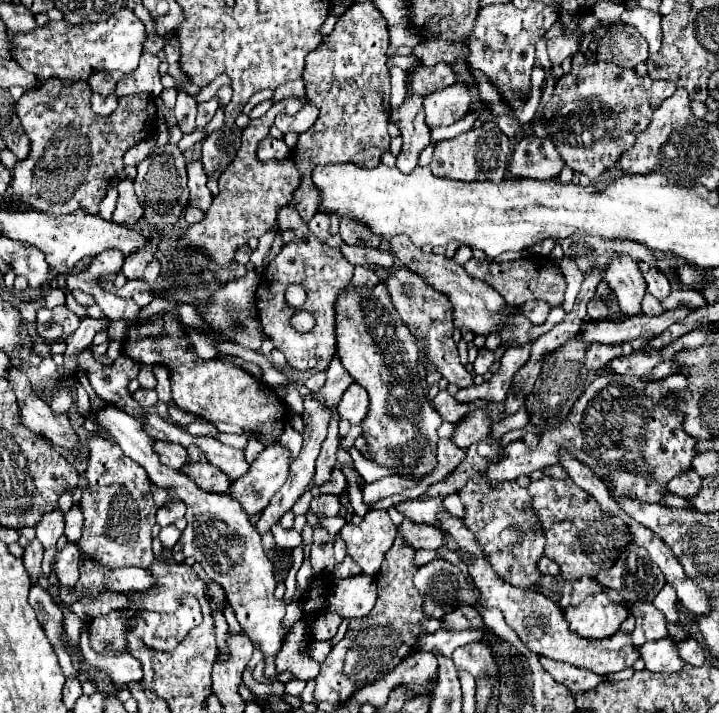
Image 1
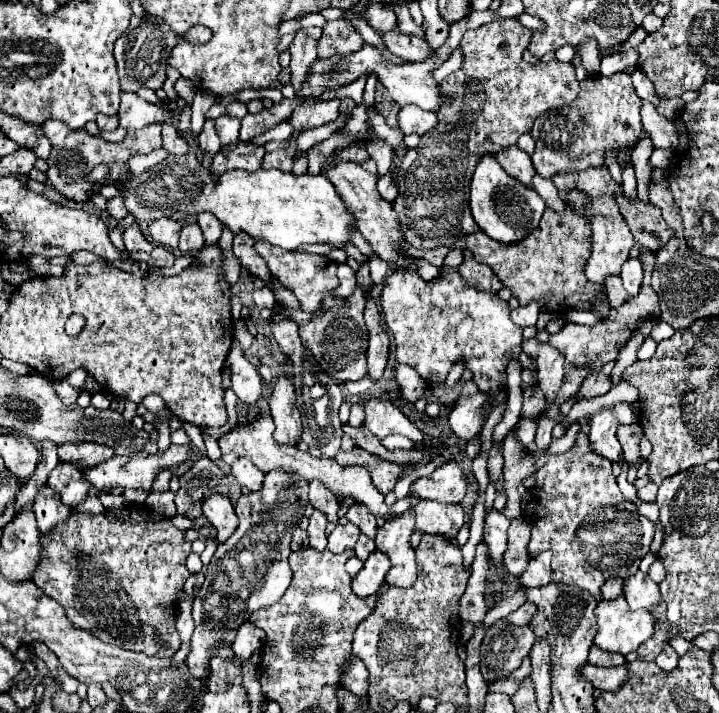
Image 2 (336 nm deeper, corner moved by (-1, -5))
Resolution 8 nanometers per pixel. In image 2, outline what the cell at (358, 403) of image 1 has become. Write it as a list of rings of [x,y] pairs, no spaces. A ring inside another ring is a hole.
[[[372,398],[370,402],[366,402],[364,408],[366,408],[366,422],[364,422],[364,426],[372,434],[376,434],[380,440],[390,436],[390,434],[402,434],[402,436],[410,438],[416,444],[424,442],[424,434],[390,400]]]

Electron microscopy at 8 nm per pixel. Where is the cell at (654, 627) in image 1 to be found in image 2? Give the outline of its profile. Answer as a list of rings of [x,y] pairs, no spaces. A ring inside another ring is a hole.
[[[636,572],[634,576],[628,576],[624,580],[624,598],[630,610],[640,610],[640,608],[650,610],[656,604],[656,600],[660,600],[658,584],[652,582],[644,572]]]

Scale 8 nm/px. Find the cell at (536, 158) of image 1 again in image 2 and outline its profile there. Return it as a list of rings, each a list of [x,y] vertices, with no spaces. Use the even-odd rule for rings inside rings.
[[[618,196],[618,204],[622,204],[622,216],[638,246],[656,252],[674,236],[674,230],[664,222],[654,204],[644,204],[640,200],[630,202],[624,196]]]

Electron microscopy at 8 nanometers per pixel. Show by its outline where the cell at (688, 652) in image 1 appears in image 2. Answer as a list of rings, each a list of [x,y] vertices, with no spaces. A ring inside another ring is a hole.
[[[664,646],[664,650],[656,656],[656,664],[662,668],[662,670],[666,670],[666,672],[670,672],[674,666],[676,666],[676,662],[678,662],[678,654],[674,652],[674,648],[672,646]]]

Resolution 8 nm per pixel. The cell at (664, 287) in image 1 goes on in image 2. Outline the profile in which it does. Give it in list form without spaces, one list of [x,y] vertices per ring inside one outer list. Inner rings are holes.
[[[628,258],[622,266],[620,278],[622,278],[624,288],[630,296],[638,294],[638,288],[642,284],[642,264],[640,264],[640,260],[638,258]]]

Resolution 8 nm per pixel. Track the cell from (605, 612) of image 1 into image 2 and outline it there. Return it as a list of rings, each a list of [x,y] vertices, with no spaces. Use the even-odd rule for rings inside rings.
[[[618,596],[614,600],[602,600],[596,608],[598,634],[594,644],[606,652],[630,654],[644,644],[656,628],[656,616],[650,610],[632,612],[624,600]]]

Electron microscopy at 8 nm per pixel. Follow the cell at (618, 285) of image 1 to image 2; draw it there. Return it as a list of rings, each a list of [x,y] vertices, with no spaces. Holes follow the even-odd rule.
[[[602,164],[602,166],[592,166],[592,168],[584,168],[580,172],[574,172],[574,170],[562,170],[558,174],[552,176],[552,182],[554,186],[558,188],[558,196],[560,200],[570,206],[570,200],[568,200],[568,194],[572,190],[578,190],[582,192],[584,196],[590,198],[590,206],[586,210],[586,214],[582,214],[590,226],[592,226],[592,236],[590,236],[590,258],[586,260],[586,268],[584,268],[584,274],[590,282],[594,284],[604,284],[604,278],[610,276],[610,274],[620,274],[620,268],[622,264],[628,260],[628,252],[634,244],[634,238],[620,214],[620,208],[616,204],[616,196],[622,194],[622,186],[610,176],[608,172],[608,166]]]

